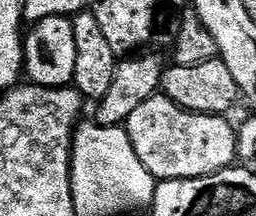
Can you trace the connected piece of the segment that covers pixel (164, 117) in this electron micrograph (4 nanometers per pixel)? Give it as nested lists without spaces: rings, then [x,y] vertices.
[[[163,94],[151,96],[134,114],[130,114],[126,125],[128,137],[134,146],[134,154],[142,158],[142,166],[150,170],[157,181],[162,180],[193,180],[199,176],[213,176],[215,172],[221,172],[224,168],[233,167],[237,163],[236,133],[228,118],[224,116],[198,116],[194,112],[187,112],[185,108],[179,108],[173,100],[167,100]]]

